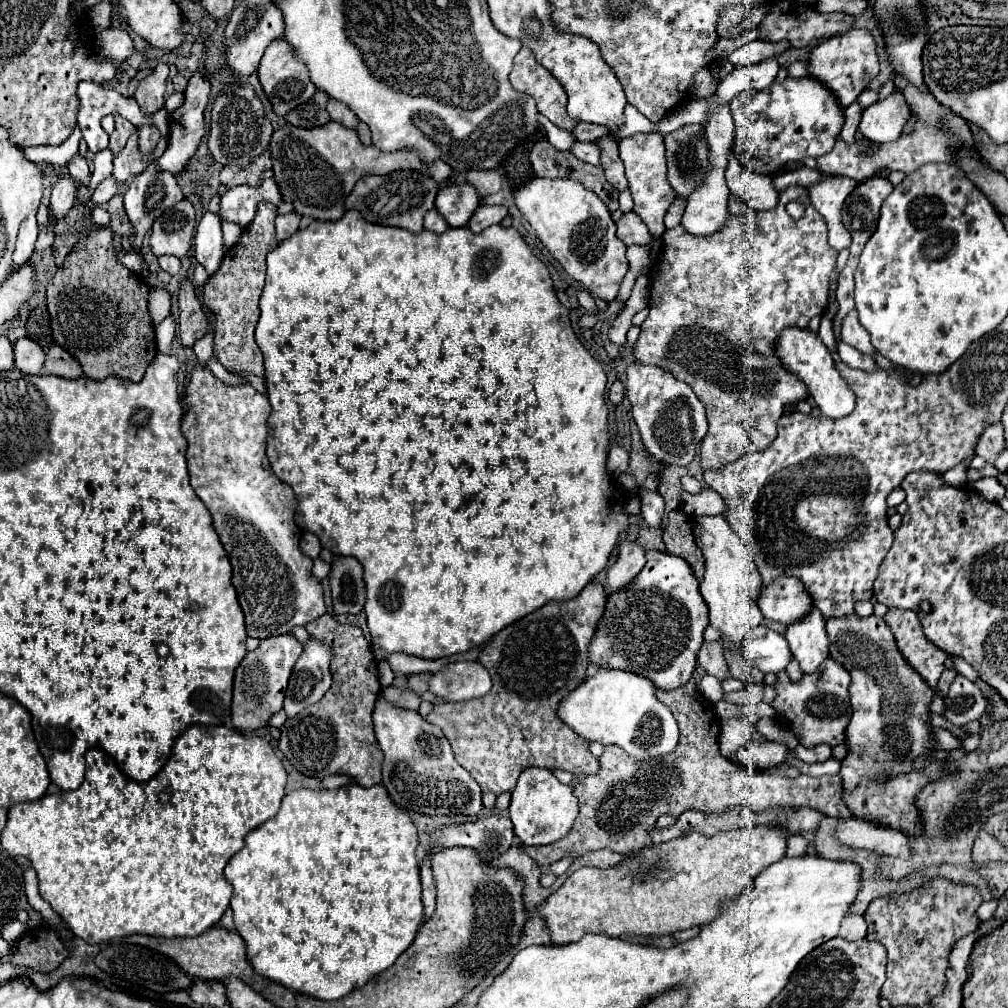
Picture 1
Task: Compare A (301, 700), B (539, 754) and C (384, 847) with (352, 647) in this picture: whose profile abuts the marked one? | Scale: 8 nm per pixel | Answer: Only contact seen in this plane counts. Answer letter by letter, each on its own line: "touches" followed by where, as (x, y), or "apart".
A: touches (330, 676)
B: apart
C: touches (367, 786)

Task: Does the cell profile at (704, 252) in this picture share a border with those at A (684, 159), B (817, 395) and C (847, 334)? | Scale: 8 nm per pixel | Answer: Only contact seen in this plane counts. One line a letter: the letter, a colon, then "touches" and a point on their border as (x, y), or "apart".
A: touches (666, 167)
B: touches (785, 366)
C: apart

